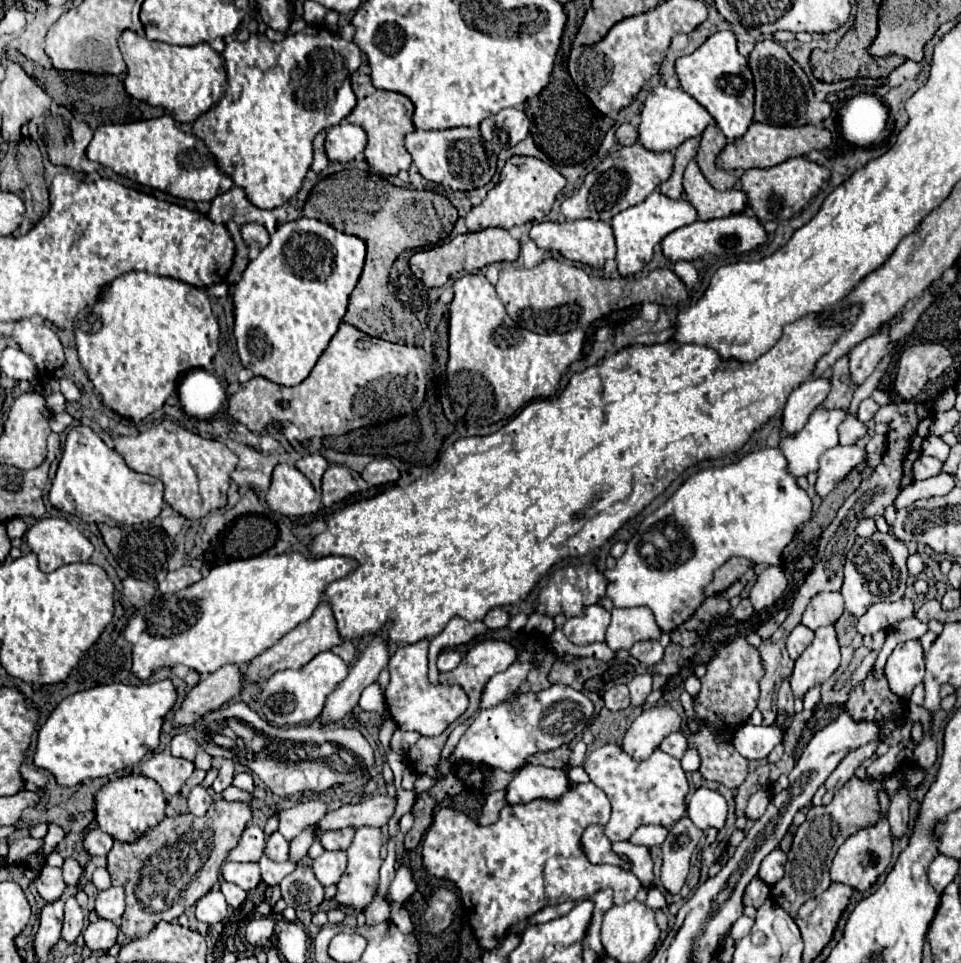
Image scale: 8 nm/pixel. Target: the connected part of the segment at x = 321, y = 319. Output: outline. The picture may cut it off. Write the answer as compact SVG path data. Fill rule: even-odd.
M314 218L284 222L234 286L234 338L244 368L280 386L300 384L336 334L366 256L366 244Z

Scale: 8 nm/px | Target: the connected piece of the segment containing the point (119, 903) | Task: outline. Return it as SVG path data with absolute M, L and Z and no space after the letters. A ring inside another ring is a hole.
M112 886L112 888L106 888L98 894L96 898L96 906L94 910L98 910L96 914L100 918L106 918L106 920L112 920L112 922L118 922L120 916L124 914L124 888L120 886Z

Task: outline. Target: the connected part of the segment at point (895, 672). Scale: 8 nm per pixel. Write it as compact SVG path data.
M908 640L898 644L886 662L886 680L890 690L908 700L914 686L918 686L924 678L924 652L918 640Z

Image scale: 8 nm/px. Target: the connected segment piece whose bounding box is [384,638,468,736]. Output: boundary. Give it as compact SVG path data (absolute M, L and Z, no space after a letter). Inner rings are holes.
M418 640L408 646L400 646L390 658L388 672L390 684L386 688L386 704L392 720L402 730L416 730L422 736L438 736L450 722L454 722L468 706L468 696L460 686L430 684L428 682L429 641Z

